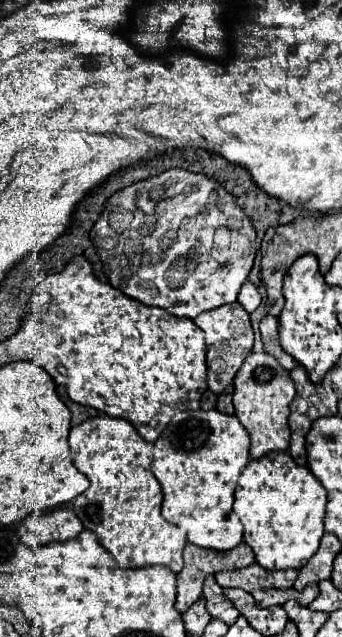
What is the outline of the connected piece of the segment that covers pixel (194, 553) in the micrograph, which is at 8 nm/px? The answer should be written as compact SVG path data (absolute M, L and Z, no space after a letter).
M241 542L237 548L227 552L215 552L215 550L199 548L195 544L187 544L183 556L185 556L185 566L177 574L175 608L179 612L185 612L193 602L201 598L203 580L207 574L217 574L221 570L247 568L255 562L255 554L245 542Z

